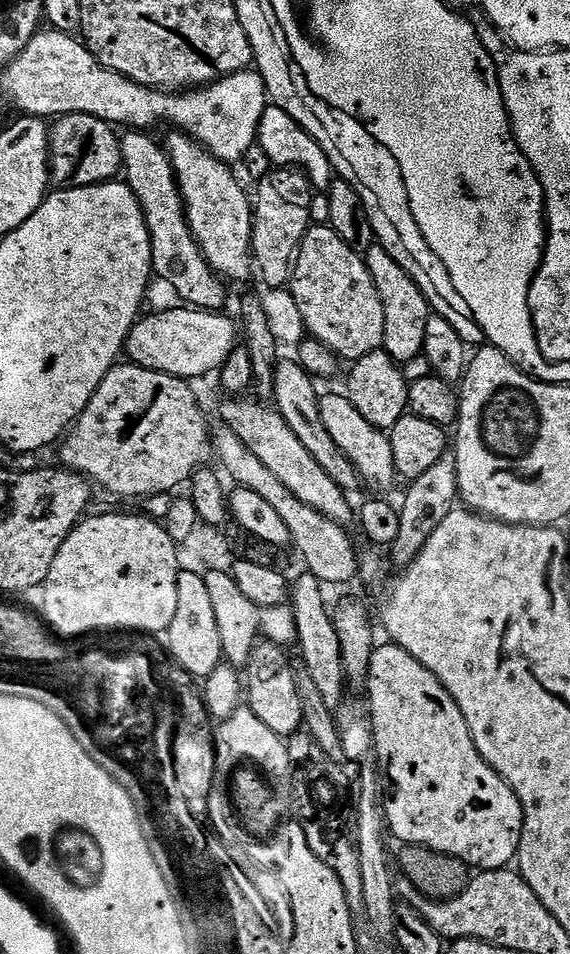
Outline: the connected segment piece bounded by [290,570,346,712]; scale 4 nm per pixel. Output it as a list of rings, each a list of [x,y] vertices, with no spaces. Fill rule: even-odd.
[[[303,571],[290,586],[290,607],[295,616],[296,641],[303,658],[302,666],[310,673],[310,678],[317,684],[321,691],[322,699],[326,707],[339,711],[345,701],[344,688],[346,679],[344,676],[343,662],[341,658],[340,642],[333,624],[329,603],[326,604],[323,583],[309,571]]]

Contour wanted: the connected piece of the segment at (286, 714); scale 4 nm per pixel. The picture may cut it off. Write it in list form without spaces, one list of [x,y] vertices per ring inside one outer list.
[[[261,639],[252,647],[252,653],[246,665],[246,707],[274,734],[285,738],[291,738],[296,731],[304,728],[302,718],[302,698],[298,698],[298,686],[294,682],[296,668],[288,661],[288,656],[281,645],[275,644],[272,640]]]

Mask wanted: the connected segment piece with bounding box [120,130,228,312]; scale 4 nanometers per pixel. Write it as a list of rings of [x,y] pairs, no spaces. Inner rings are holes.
[[[128,130],[120,136],[122,150],[123,179],[128,188],[138,198],[144,211],[144,221],[150,234],[152,270],[181,296],[185,305],[203,308],[205,312],[223,309],[228,292],[225,281],[217,276],[208,265],[198,242],[193,238],[184,213],[184,199],[176,181],[176,171],[172,169],[172,159],[168,157],[165,145],[160,144],[144,130]]]

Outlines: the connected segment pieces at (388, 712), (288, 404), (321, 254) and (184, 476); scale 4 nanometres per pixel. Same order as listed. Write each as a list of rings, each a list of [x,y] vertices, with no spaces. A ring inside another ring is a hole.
[[[384,642],[384,645],[381,643],[374,648],[373,656],[370,658],[369,674],[366,681],[367,688],[368,700],[366,699],[366,704],[370,709],[372,737],[376,743],[376,763],[386,781],[386,795],[383,797],[382,807],[387,831],[391,835],[393,832],[400,839],[401,845],[420,844],[423,848],[432,848],[436,852],[458,858],[472,870],[493,872],[496,868],[508,868],[515,861],[522,842],[524,811],[514,794],[514,790],[510,790],[508,783],[486,763],[482,754],[478,754],[478,750],[474,746],[474,738],[466,726],[466,718],[462,718],[462,710],[458,710],[454,698],[450,698],[448,691],[440,685],[438,678],[434,678],[434,674],[430,674],[430,670],[426,670],[426,666],[422,666],[420,661],[415,660],[410,653],[391,642]]]
[[[281,359],[276,365],[274,394],[271,403],[276,412],[282,414],[286,426],[290,426],[290,430],[294,430],[298,442],[302,442],[302,446],[306,446],[306,450],[310,450],[314,462],[318,462],[318,466],[322,466],[322,470],[326,470],[326,474],[330,474],[330,478],[334,478],[334,482],[338,482],[338,486],[343,492],[355,493],[355,488],[361,487],[362,484],[360,475],[354,462],[350,462],[350,458],[346,458],[346,454],[342,454],[342,450],[338,450],[338,442],[334,442],[334,438],[330,438],[330,433],[327,432],[326,426],[322,426],[320,396],[318,391],[316,392],[316,384],[317,381],[302,367],[299,359]]]
[[[309,227],[300,242],[299,251],[291,267],[292,300],[300,311],[301,322],[308,327],[307,335],[311,339],[322,342],[322,346],[329,348],[341,361],[355,362],[366,354],[383,349],[386,314],[382,306],[382,298],[378,298],[374,278],[370,278],[365,257],[350,246],[346,246],[346,242],[338,238],[338,234],[332,227],[323,227]]]
[[[131,362],[117,363],[116,367],[111,368],[106,374],[106,378],[102,378],[102,386],[98,386],[94,398],[90,398],[86,410],[67,433],[63,441],[63,444],[65,443],[64,450],[60,454],[61,458],[64,459],[64,462],[62,462],[63,467],[83,474],[93,485],[98,486],[98,484],[101,484],[106,491],[113,492],[116,496],[137,496],[137,498],[143,498],[150,495],[162,494],[163,492],[172,492],[176,490],[179,484],[187,485],[191,481],[192,475],[196,473],[197,468],[209,463],[210,457],[214,452],[210,420],[204,417],[204,412],[200,409],[200,404],[196,401],[196,396],[192,393],[192,388],[193,385],[189,381],[180,380],[176,376],[139,368],[137,364]]]

